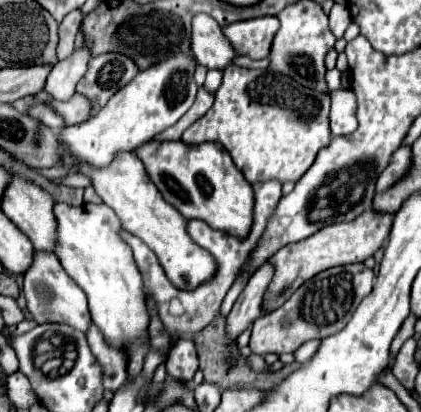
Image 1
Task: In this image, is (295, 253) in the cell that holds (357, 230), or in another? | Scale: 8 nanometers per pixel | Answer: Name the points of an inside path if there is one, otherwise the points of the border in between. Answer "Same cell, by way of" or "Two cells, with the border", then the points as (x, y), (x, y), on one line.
Same cell, by way of (326, 234)

